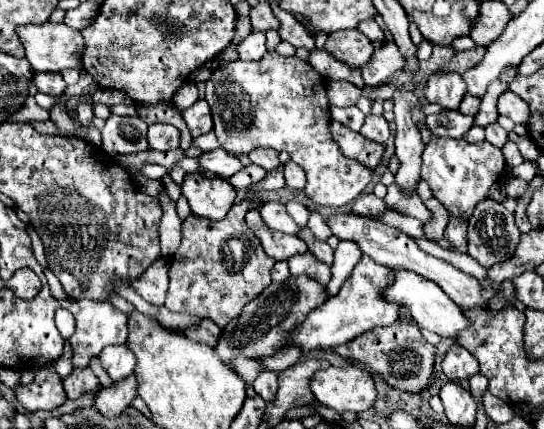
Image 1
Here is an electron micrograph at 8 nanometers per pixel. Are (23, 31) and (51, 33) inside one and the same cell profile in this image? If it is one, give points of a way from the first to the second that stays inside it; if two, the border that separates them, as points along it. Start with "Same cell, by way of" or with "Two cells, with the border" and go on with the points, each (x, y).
Same cell, by way of (37, 38)

